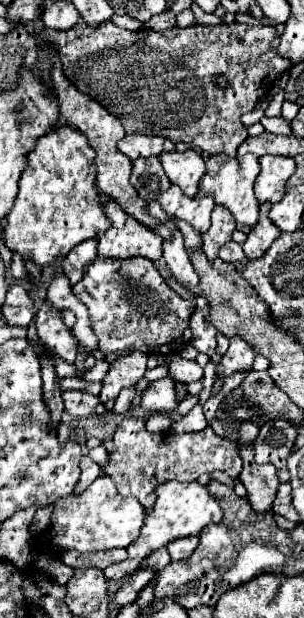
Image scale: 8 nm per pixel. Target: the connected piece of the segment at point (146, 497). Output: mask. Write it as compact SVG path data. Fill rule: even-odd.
M127 415L117 425L113 433L113 449L107 455L107 463L101 467L101 475L107 475L113 479L117 491L127 497L135 497L145 511L151 511L156 501L155 487L165 481L195 481L203 473L211 471L223 471L231 479L237 479L241 473L243 461L237 453L237 443L227 441L213 433L211 427L201 432L175 434L159 433L153 435L146 431L145 419ZM127 441L137 441L133 449L127 449ZM129 457L129 465L127 465Z

